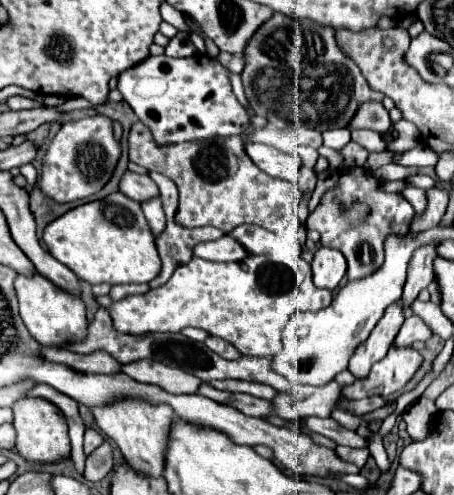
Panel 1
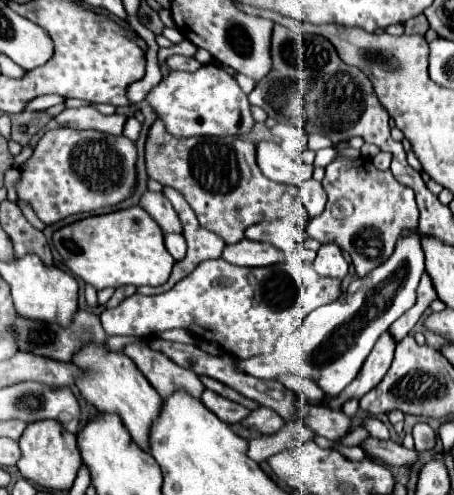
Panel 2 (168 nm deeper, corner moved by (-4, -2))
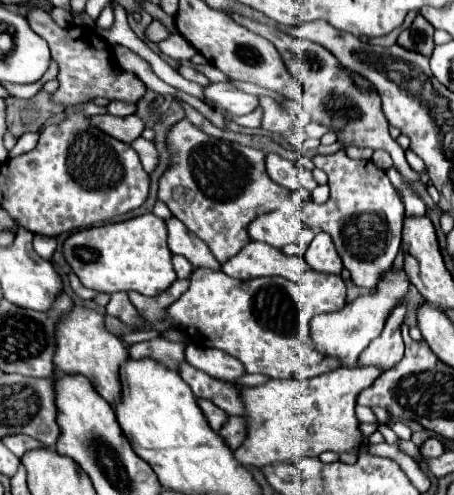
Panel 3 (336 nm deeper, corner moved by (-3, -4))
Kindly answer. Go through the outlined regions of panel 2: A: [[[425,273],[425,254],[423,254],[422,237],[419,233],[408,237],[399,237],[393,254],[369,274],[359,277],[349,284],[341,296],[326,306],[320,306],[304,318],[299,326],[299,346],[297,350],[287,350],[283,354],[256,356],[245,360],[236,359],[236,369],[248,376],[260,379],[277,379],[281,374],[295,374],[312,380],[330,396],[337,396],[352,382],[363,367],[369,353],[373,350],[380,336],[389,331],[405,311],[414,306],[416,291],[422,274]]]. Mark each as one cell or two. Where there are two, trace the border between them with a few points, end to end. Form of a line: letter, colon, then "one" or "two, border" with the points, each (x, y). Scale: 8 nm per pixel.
A: one

